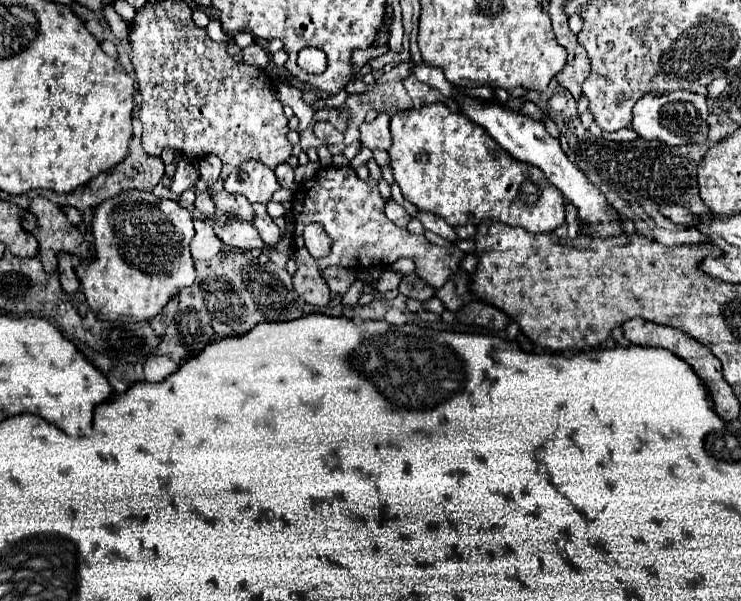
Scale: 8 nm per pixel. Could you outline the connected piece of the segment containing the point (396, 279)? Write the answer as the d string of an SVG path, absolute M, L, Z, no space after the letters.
M383 269L379 273L379 281L377 281L377 289L383 293L383 291L389 291L389 289L397 289L399 283L401 283L401 273L397 271L391 271L391 269Z

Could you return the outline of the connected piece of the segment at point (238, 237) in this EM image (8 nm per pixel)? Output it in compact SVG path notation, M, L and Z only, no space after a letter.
M233 221L227 225L217 225L215 235L233 249L263 249L265 243L261 235L257 235L257 229L251 223L245 221Z

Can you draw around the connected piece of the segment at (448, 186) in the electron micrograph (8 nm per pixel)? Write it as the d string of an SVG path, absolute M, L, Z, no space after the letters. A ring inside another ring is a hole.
M437 101L423 105L421 109L397 111L391 117L391 135L393 143L389 149L391 169L397 185L401 187L403 197L413 203L419 211L429 211L443 217L449 225L459 227L469 221L479 225L483 221L501 221L507 225L523 227L529 233L551 233L565 223L563 195L545 179L545 173L539 167L521 163L513 159L491 135L471 119L461 113L451 113L445 103ZM427 153L425 161L419 161L417 155Z

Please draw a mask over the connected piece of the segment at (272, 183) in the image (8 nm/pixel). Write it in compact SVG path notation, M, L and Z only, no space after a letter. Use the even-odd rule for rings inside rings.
M245 161L241 163L227 179L225 189L229 193L241 193L249 199L249 203L269 203L273 193L281 189L273 169L261 165L261 161Z

